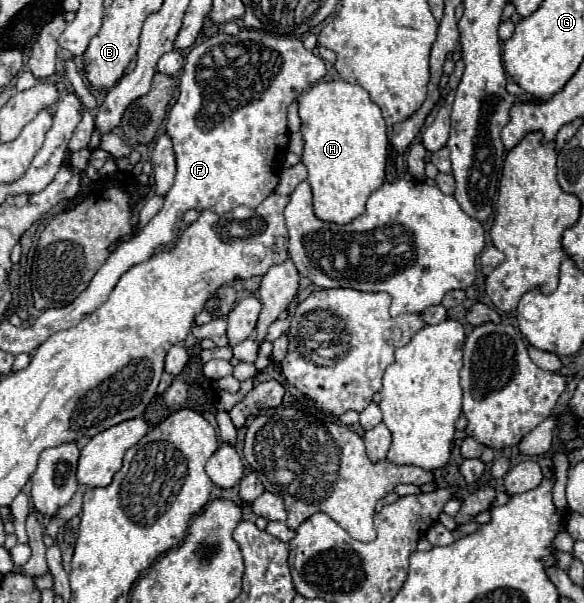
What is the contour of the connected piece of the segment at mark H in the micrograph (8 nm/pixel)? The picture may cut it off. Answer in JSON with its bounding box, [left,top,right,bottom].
[299,79,389,225]

